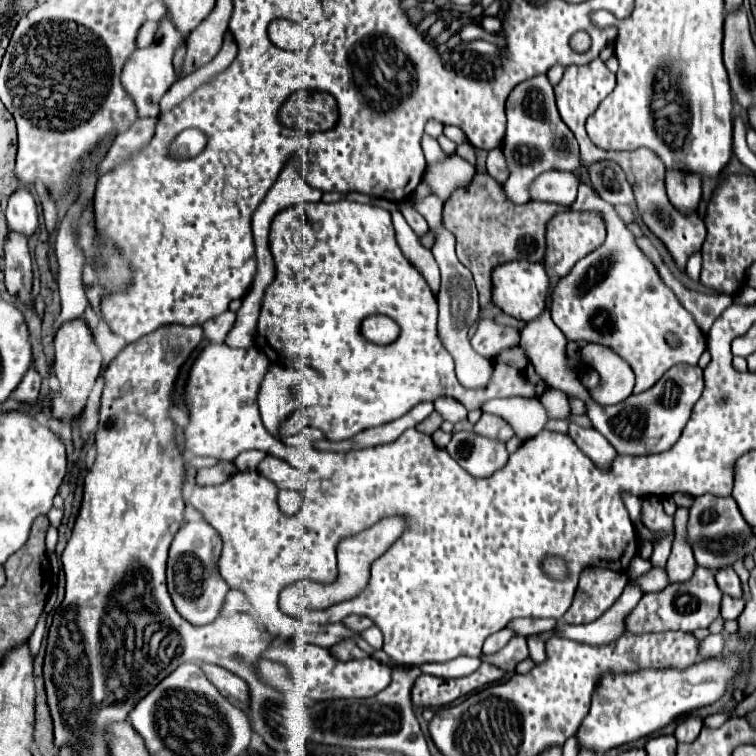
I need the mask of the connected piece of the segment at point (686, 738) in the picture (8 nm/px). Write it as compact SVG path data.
M687 715L685 719L681 719L677 723L677 729L675 729L675 739L679 743L691 743L697 739L697 735L701 733L701 727L703 727L703 721L695 715Z

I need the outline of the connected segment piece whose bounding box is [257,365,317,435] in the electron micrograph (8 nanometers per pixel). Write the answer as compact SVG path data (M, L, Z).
M269 365L261 389L259 411L263 425L269 433L277 435L279 425L299 407L313 407L317 403L317 391L307 381L295 381L293 369L281 365Z

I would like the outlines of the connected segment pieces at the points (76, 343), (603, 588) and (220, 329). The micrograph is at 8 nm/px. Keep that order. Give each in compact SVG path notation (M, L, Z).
M75 319L65 323L55 337L55 377L59 381L59 389L55 391L49 407L55 421L73 421L85 409L87 397L95 385L95 379L101 373L101 353L99 347L85 325L83 319Z
M589 567L579 577L579 589L575 593L571 607L563 615L563 621L569 625L595 621L617 601L625 585L627 585L625 573Z
M225 311L223 315L217 315L215 319L209 319L207 323L203 323L203 331L205 331L205 337L213 343L223 343L227 333L231 331L235 323L235 313L233 311Z

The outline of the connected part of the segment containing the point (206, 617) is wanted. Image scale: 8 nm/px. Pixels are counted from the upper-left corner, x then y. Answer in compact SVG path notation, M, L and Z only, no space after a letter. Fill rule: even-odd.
M205 521L185 523L169 549L169 561L167 561L167 587L169 595L173 599L173 605L177 613L187 619L193 625L205 625L211 623L223 605L223 599L229 591L227 583L221 579L217 569L217 559L221 553L221 537L219 533Z

